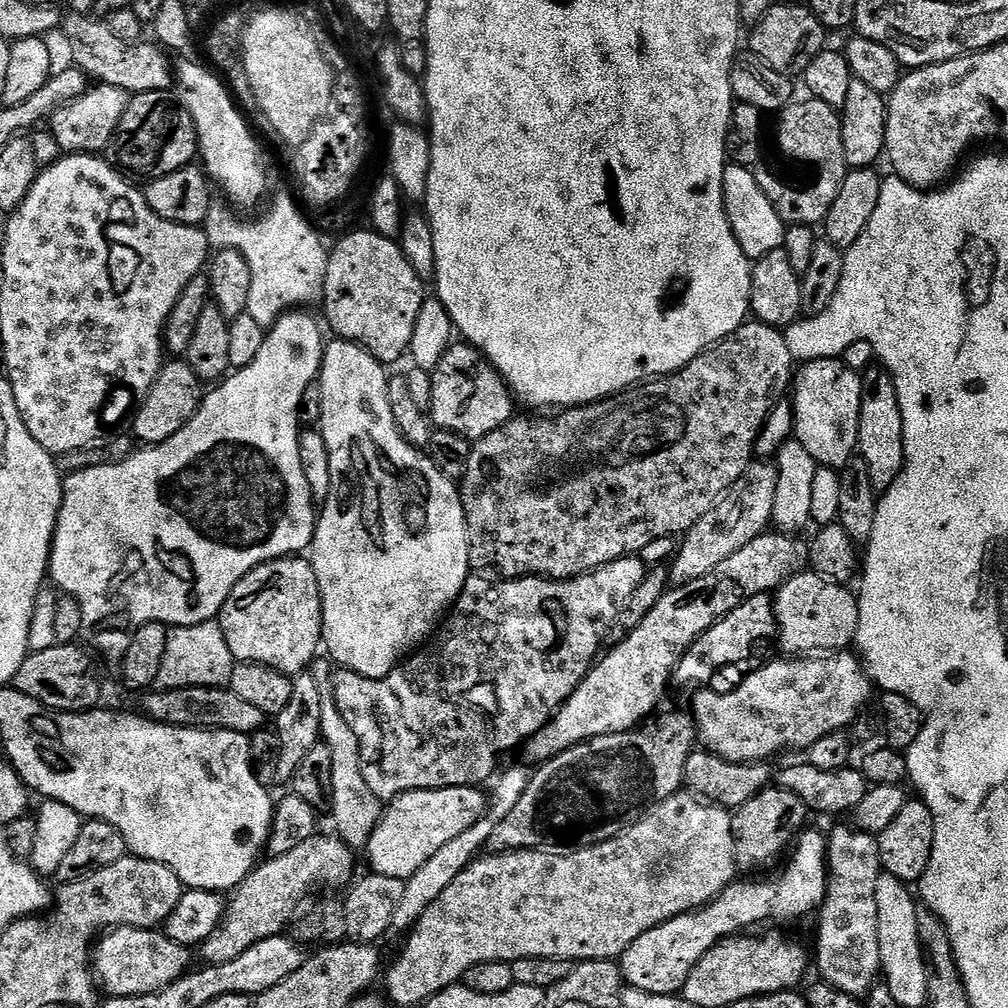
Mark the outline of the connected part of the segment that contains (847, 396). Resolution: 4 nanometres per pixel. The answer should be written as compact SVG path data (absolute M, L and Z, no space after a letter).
M839 359L810 360L803 365L796 380L796 396L791 397L792 409L796 412L795 439L817 462L817 465L844 470L853 463L860 442L860 411L864 382L861 373L850 370Z

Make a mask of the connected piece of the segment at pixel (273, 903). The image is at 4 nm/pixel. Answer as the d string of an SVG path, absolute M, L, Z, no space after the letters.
M317 834L306 838L306 842L290 850L290 854L274 856L257 863L250 875L235 889L233 896L236 897L227 905L224 922L219 930L199 945L198 956L200 952L203 963L208 966L225 964L250 950L250 946L271 936L281 935L287 929L284 927L288 923L289 927L301 911L300 903L307 898L308 888L336 890L332 888L344 888L351 882L352 871L356 868L356 860L352 856L355 856L353 849L343 840L332 834Z

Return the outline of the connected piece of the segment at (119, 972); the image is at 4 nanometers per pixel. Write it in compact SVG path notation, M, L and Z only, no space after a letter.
M114 928L95 945L94 972L109 997L145 996L170 987L193 967L188 952L191 951L185 945L174 942L160 930Z

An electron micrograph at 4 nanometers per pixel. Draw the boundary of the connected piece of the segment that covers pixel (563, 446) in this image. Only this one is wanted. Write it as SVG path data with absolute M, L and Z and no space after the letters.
M745 322L728 337L727 340L721 340L718 344L713 344L707 352L702 352L695 356L689 364L680 369L678 372L672 373L671 376L661 376L659 378L649 379L647 382L629 388L626 392L620 392L617 396L609 396L606 400L599 400L597 404L579 404L577 408L566 408L557 411L555 414L536 414L533 420L519 420L513 418L504 424L498 430L494 430L490 434L486 434L481 440L475 441L471 445L471 452L468 456L468 464L465 466L465 474L463 479L459 481L460 501L464 507L466 514L466 522L468 523L468 547L470 549L470 560L473 565L476 564L480 568L493 568L500 575L500 578L519 578L521 576L542 576L549 580L573 580L576 576L582 576L586 572L592 571L593 568L601 568L607 564L613 564L616 560L622 559L624 556L635 556L643 553L643 548L651 546L655 540L664 540L667 536L679 537L681 534L687 533L689 528L693 528L702 517L710 514L710 510L714 510L718 501L727 493L728 489L743 476L744 471L749 468L749 461L744 461L752 452L752 447L757 446L760 439L760 428L766 422L768 410L774 403L774 395L772 391L776 388L776 375L779 374L780 368L793 367L794 361L790 354L790 346L786 342L784 332L781 329L772 327L771 324L761 324L759 322Z

